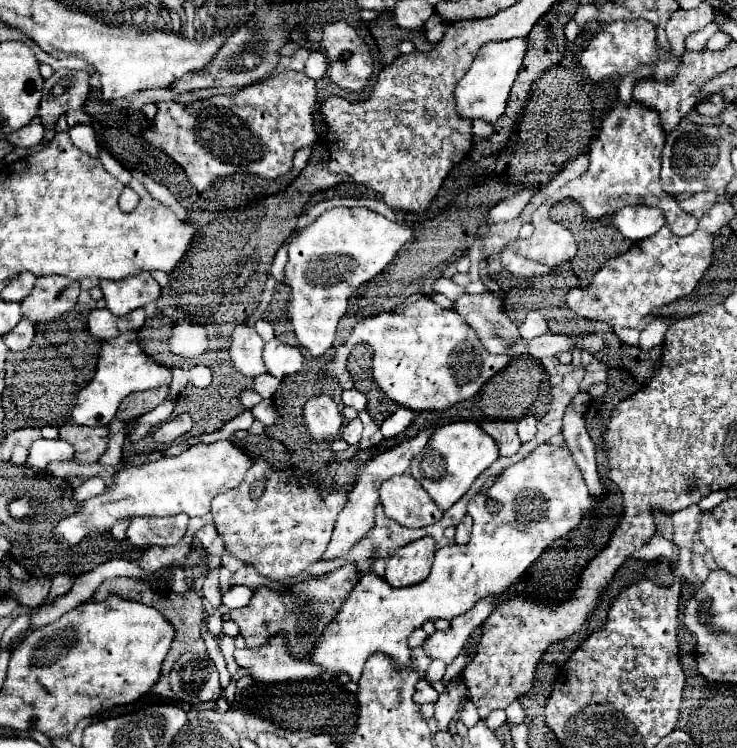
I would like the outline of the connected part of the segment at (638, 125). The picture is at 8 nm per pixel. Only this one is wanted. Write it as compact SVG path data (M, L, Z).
M620 103L616 105L602 121L602 131L598 139L590 147L590 169L588 154L582 153L574 159L566 161L560 169L558 176L580 178L587 170L588 173L566 185L560 195L566 195L566 199L574 199L584 207L584 211L600 211L612 213L620 207L628 205L654 205L660 207L668 219L668 227L676 235L688 235L696 231L698 219L684 213L674 197L670 197L666 191L662 191L660 185L660 161L662 161L662 149L664 149L666 133L660 125L660 117L654 109L642 105L642 103Z

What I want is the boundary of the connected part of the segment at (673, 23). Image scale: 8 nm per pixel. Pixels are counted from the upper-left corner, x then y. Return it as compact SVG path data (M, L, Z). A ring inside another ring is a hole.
M702 1L692 11L678 9L670 17L670 21L666 25L666 35L668 35L668 41L672 45L672 53L676 57L682 57L682 53L684 53L684 39L690 33L694 33L694 31L704 29L708 23L712 23L712 19L714 19L714 9L706 1Z

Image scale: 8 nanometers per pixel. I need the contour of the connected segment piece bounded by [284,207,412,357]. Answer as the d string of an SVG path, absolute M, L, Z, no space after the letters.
M334 207L324 211L314 223L300 229L288 247L288 261L284 271L284 283L290 288L291 299L287 303L286 314L301 348L312 357L320 357L329 349L335 339L340 317L346 313L348 299L354 291L374 279L382 269L394 259L398 249L412 239L412 229L408 225L398 225L362 207Z

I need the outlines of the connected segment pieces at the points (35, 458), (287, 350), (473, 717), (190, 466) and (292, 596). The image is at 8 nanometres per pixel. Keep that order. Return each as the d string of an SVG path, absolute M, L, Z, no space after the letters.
M40 439L30 447L30 455L26 461L26 467L30 469L46 469L52 461L70 461L74 457L74 447L60 439Z
M276 339L268 341L264 347L264 363L268 367L268 373L282 379L300 371L300 361L298 361L300 349L280 343Z
M470 699L466 701L466 705L464 705L462 713L460 713L460 721L462 721L466 727L474 727L474 725L480 721L478 711L476 711L476 707L474 707L474 703L472 703Z
M216 441L210 445L202 443L176 457L162 457L142 467L126 467L116 473L112 489L106 489L102 495L84 501L82 509L62 519L54 527L52 535L60 545L76 545L80 542L80 525L84 529L96 527L104 531L116 521L136 515L170 517L176 513L186 513L190 517L202 517L210 511L210 501L218 493L240 485L250 467L252 459L230 441Z
M346 563L344 567L338 567L326 575L308 577L284 593L276 593L268 587L258 587L250 603L242 609L234 609L230 617L238 623L240 635L246 639L248 649L256 649L264 645L270 637L282 635L286 639L288 653L294 653L294 657L302 659L304 653L312 649L312 645L318 641L324 629L332 623L332 619L336 617L336 613L340 611L342 603L346 601L352 587L360 581L360 577L362 573L358 571L358 567Z

